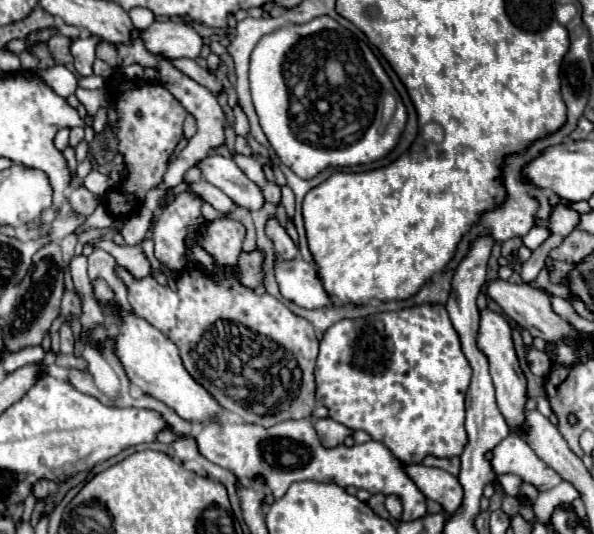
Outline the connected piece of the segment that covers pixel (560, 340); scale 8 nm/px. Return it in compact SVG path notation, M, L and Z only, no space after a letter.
M492 279L492 281L488 283L488 297L490 297L494 303L498 303L498 305L502 307L502 311L504 311L510 319L514 319L518 325L526 327L526 329L532 333L532 337L542 337L544 341L556 341L558 347L556 347L556 353L552 355L552 361L560 361L560 363L570 365L570 363L576 359L574 349L564 343L566 337L570 337L570 335L576 333L576 329L574 329L568 321L564 321L562 317L558 317L558 315L552 311L550 299L546 297L546 293L542 293L542 291L538 291L536 287L526 285L526 283L522 283L522 285L512 285L512 283L502 281L502 279Z

